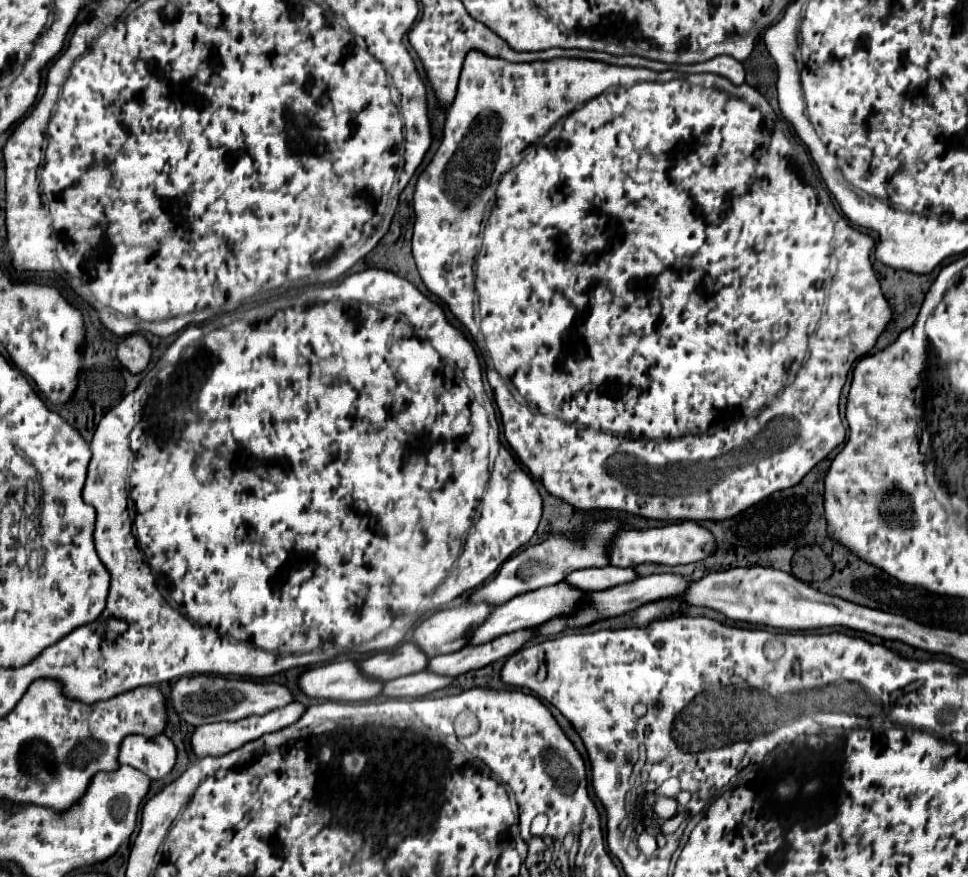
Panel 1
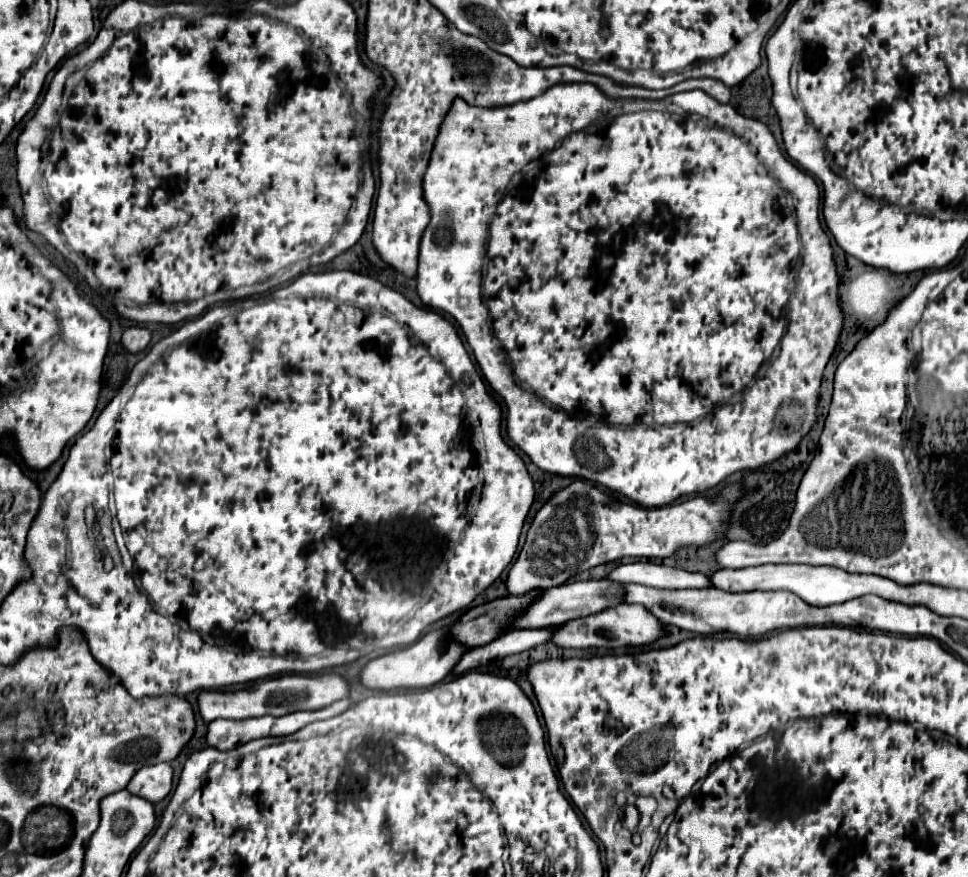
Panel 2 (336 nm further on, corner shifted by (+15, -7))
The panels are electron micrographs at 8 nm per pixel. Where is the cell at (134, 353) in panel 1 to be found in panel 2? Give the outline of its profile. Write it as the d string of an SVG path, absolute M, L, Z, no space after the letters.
M129 327L123 331L121 337L121 345L129 351L129 353L141 353L147 345L149 345L149 331L143 327Z

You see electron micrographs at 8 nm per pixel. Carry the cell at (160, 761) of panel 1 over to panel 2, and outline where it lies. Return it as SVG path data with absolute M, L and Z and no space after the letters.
M155 763L141 767L133 779L129 781L127 789L133 795L139 795L151 803L165 799L173 785L173 769L169 763Z

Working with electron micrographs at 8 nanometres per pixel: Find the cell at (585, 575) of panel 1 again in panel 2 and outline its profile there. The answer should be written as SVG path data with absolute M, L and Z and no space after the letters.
M629 563L615 567L609 575L609 581L615 583L639 583L657 589L701 589L709 587L709 577L701 573L689 573L675 567L655 565L655 563Z

